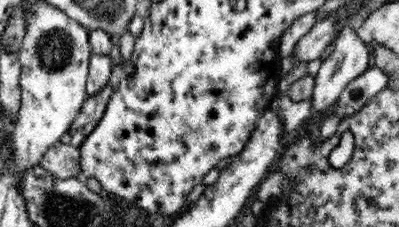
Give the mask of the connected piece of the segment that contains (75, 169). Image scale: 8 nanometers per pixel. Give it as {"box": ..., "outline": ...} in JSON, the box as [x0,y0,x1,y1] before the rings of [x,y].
{"box":[40,140,81,178],"outline":[[[60,140],[46,150],[40,162],[54,177],[76,178],[81,173],[78,163],[79,157],[79,148],[64,144]]]}

